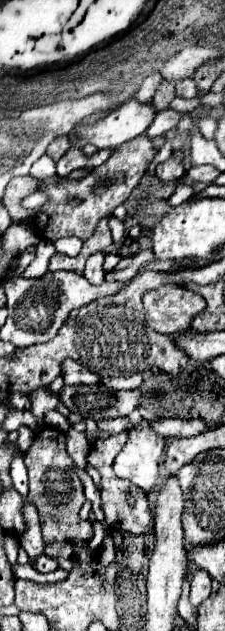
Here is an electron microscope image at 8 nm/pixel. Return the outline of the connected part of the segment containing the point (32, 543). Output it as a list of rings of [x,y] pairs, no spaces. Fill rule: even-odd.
[[[27,503],[25,505],[27,507],[27,533],[23,533],[23,537],[19,537],[19,543],[21,543],[21,547],[27,551],[27,555],[29,555],[29,561],[37,561],[37,557],[39,557],[39,553],[43,553],[45,551],[45,541],[43,541],[43,537],[41,537],[41,529],[39,529],[39,515],[37,515],[37,511],[35,511],[35,507],[31,505],[31,503]]]

